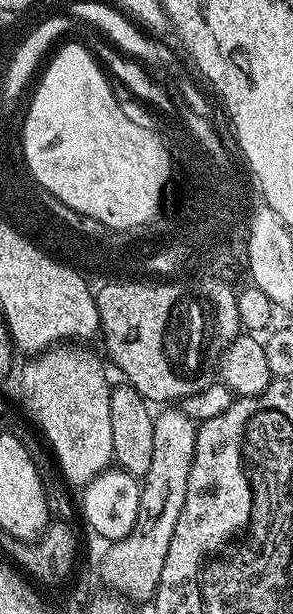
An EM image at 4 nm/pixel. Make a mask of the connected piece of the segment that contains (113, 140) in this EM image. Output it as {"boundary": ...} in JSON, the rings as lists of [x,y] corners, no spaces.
{"boundary":[[[79,44],[61,46],[53,51],[57,61],[42,83],[41,93],[34,93],[37,102],[34,102],[26,130],[27,154],[30,165],[34,167],[31,177],[40,178],[55,194],[61,194],[66,203],[84,213],[97,215],[103,222],[114,223],[114,226],[133,226],[145,221],[154,214],[155,202],[163,191],[162,183],[167,175],[166,153],[153,138],[154,130],[150,126],[133,122],[122,111],[110,87],[111,79],[106,74],[98,75],[102,66],[95,55]]]}

